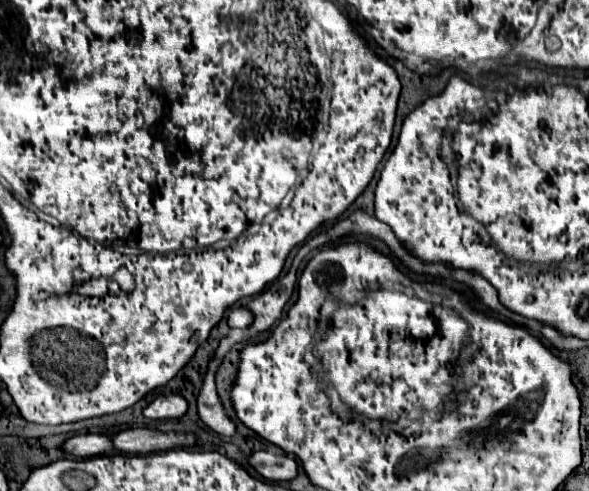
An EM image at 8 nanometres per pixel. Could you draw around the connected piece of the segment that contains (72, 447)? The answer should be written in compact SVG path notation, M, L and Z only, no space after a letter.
M86 434L86 436L72 436L60 446L66 454L78 456L78 458L94 458L100 454L112 452L112 440L110 436L102 434Z

